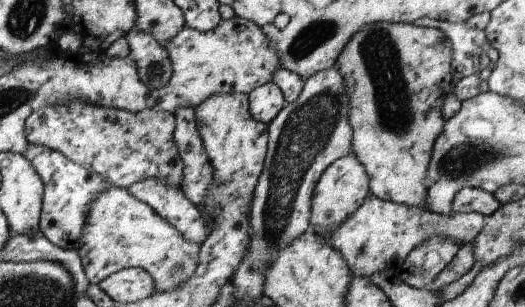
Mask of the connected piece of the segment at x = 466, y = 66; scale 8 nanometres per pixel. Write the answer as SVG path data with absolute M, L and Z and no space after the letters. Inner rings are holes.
M423 17L416 20L417 25L422 27L435 27L442 30L447 38L451 39L454 58L452 78L455 85L462 78L473 75L476 71L475 60L489 50L491 45L487 42L486 32L471 28L466 22L450 23Z

